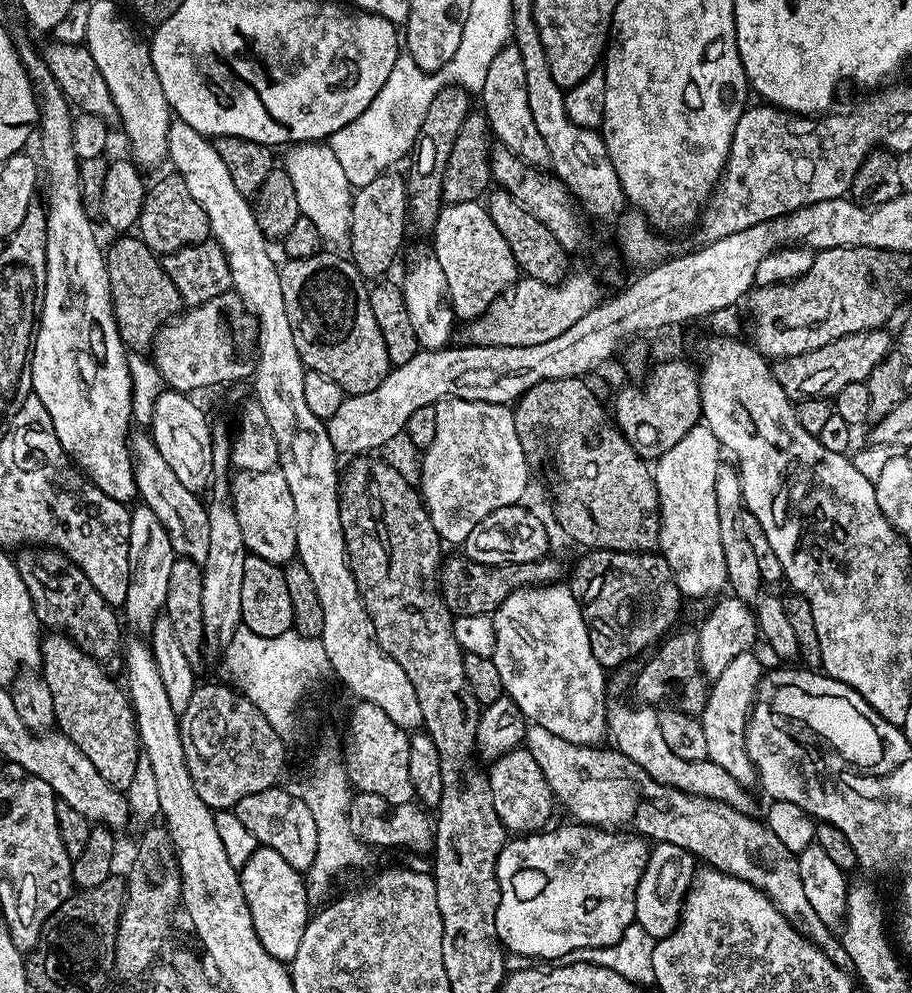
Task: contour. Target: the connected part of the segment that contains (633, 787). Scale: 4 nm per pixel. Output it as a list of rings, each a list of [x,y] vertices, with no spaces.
[[[534,723],[527,725],[526,747],[530,754],[534,754],[534,762],[542,766],[542,774],[546,774],[546,782],[550,786],[555,803],[559,807],[561,804],[572,815],[569,817],[575,823],[591,824],[593,828],[609,830],[624,830],[629,827],[627,824],[632,824],[631,831],[649,841],[678,846],[692,853],[705,865],[716,868],[719,872],[725,872],[727,876],[750,882],[776,903],[776,908],[784,915],[789,925],[799,926],[815,943],[821,945],[824,953],[839,968],[849,967],[848,951],[845,950],[843,943],[837,937],[835,940],[834,937],[828,936],[829,925],[824,924],[822,918],[818,918],[818,914],[814,914],[814,906],[810,906],[809,900],[806,899],[806,890],[802,890],[802,874],[798,874],[797,853],[786,850],[786,846],[778,842],[778,837],[771,832],[763,819],[755,820],[755,815],[740,812],[737,808],[717,800],[710,800],[707,796],[692,796],[688,792],[666,786],[650,778],[650,774],[646,774],[646,770],[642,770],[638,762],[630,762],[630,758],[626,758],[618,751],[606,752],[606,748],[602,746],[571,744]]]

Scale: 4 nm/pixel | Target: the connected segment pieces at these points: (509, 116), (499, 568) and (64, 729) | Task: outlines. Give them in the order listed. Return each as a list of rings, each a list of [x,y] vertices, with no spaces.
[[[516,47],[504,48],[496,55],[494,62],[490,62],[490,70],[486,70],[484,89],[478,93],[478,96],[479,99],[484,99],[482,111],[488,118],[491,135],[503,147],[508,148],[529,166],[551,165],[550,150],[546,150],[546,142],[542,139],[542,134],[538,134],[538,126],[534,126],[534,118],[530,116],[530,98],[527,97],[526,92],[526,70],[522,66],[522,54]]]
[[[463,554],[450,555],[439,572],[439,592],[453,617],[466,614],[487,616],[498,610],[510,594],[519,588],[531,588],[557,583],[561,579],[560,564],[553,558],[522,562],[521,564],[479,564]]]
[[[62,632],[45,635],[40,641],[40,654],[42,675],[54,697],[55,727],[94,762],[94,770],[110,786],[127,790],[142,755],[136,715],[127,691],[104,673],[107,672],[105,665],[83,652]]]

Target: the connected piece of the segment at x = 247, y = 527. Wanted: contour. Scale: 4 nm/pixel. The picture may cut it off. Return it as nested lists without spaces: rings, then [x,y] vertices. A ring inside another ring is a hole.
[[[278,470],[271,472],[240,472],[236,481],[231,481],[231,502],[236,509],[242,538],[247,551],[281,566],[287,565],[296,556],[296,518],[294,498],[290,498],[290,486]]]

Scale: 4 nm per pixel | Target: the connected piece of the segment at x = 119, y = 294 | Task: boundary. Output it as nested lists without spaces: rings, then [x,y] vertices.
[[[120,234],[115,239],[109,248],[107,245],[106,259],[116,329],[125,349],[144,354],[151,349],[156,331],[181,311],[182,301],[178,288],[166,274],[161,257],[151,252],[139,235]]]

